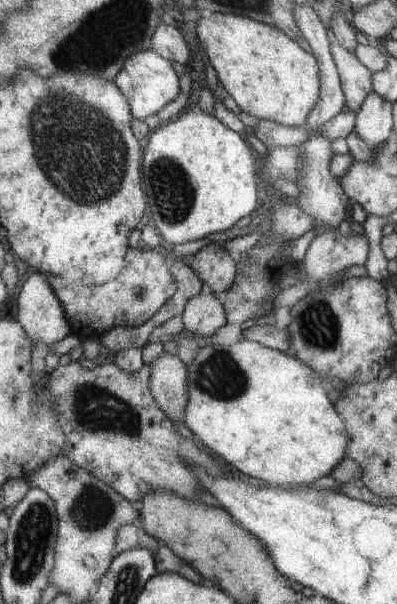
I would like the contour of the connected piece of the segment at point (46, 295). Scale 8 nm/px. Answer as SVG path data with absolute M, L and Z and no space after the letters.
M31 275L23 284L19 293L17 319L32 339L34 346L38 341L47 345L55 343L70 334L70 325L66 318L64 307L56 296L52 285L46 280L47 275Z

